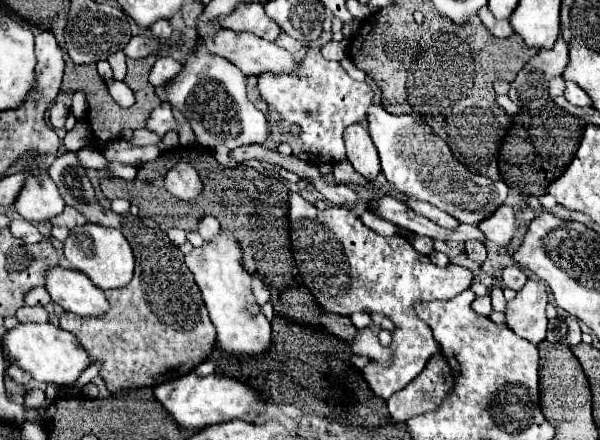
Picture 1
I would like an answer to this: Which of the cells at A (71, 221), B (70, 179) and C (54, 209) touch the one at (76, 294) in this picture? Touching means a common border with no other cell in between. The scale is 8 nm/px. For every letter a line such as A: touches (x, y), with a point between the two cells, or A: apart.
A: apart
B: touches (92, 316)
C: apart

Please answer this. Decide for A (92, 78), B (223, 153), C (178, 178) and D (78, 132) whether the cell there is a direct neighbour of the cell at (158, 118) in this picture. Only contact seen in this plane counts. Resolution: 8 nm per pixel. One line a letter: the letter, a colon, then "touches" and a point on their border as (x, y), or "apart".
A: touches (149, 114)
B: apart
C: apart
D: apart

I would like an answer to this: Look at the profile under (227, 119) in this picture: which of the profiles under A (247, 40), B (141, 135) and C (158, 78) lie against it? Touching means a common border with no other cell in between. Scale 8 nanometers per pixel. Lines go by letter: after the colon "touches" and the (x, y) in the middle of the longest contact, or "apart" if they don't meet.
A: touches (223, 58)
B: apart
C: touches (175, 75)

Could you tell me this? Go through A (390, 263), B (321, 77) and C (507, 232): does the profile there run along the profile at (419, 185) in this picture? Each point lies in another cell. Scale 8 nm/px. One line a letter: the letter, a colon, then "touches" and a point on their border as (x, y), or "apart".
A: apart
B: touches (367, 109)
C: touches (490, 213)

